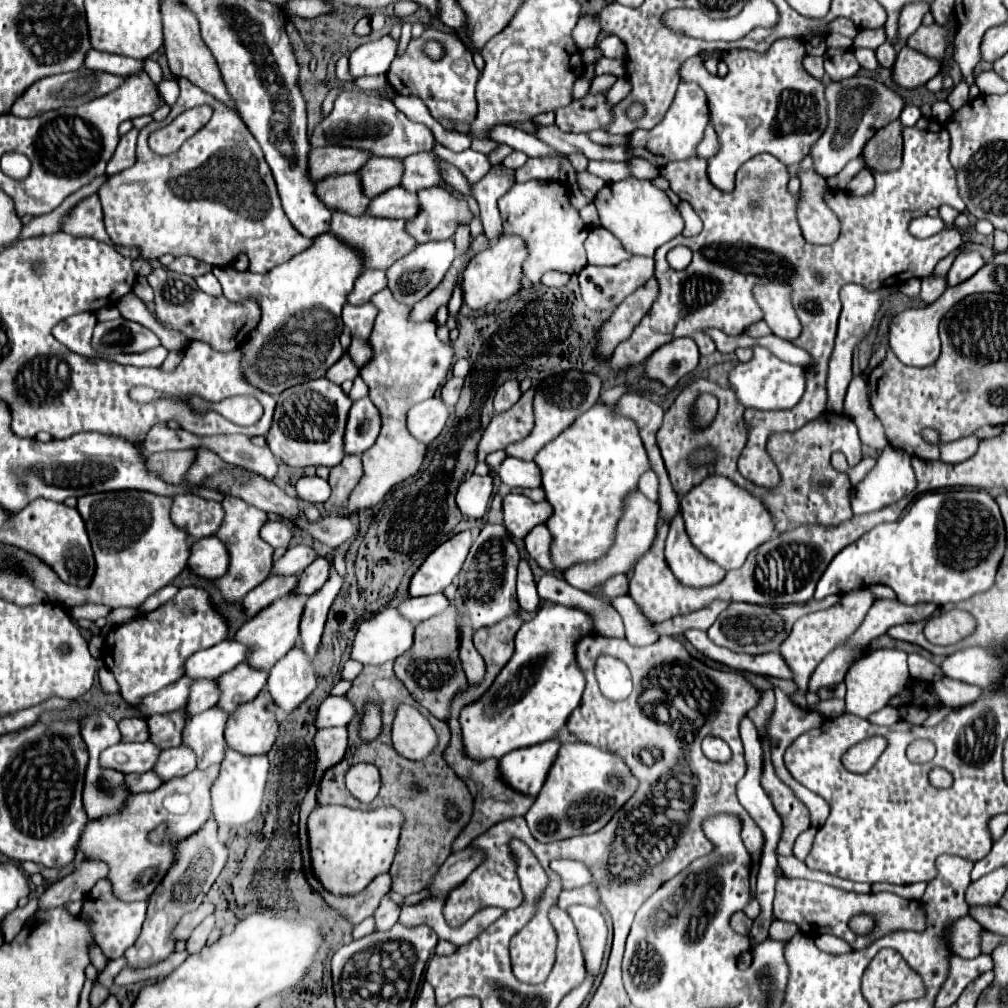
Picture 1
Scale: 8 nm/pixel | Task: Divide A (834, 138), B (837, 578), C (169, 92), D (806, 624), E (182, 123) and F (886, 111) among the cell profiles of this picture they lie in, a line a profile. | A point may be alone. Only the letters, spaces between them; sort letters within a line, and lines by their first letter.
A F
B
C
D
E

